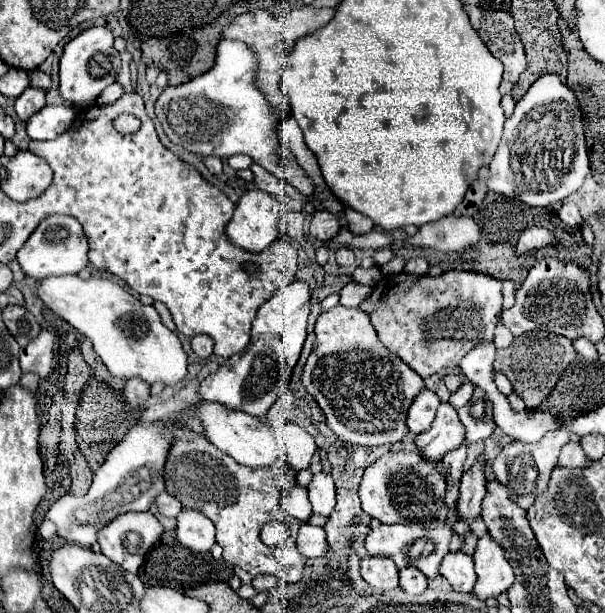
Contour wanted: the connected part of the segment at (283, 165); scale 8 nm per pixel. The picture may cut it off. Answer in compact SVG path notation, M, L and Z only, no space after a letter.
M223 39L217 45L217 61L213 69L179 87L167 87L155 101L155 115L159 117L167 137L173 143L183 145L187 151L221 159L245 153L273 175L293 185L301 195L313 195L311 179L297 161L287 159L287 153L281 149L281 121L277 109L257 87L257 55L247 43Z

